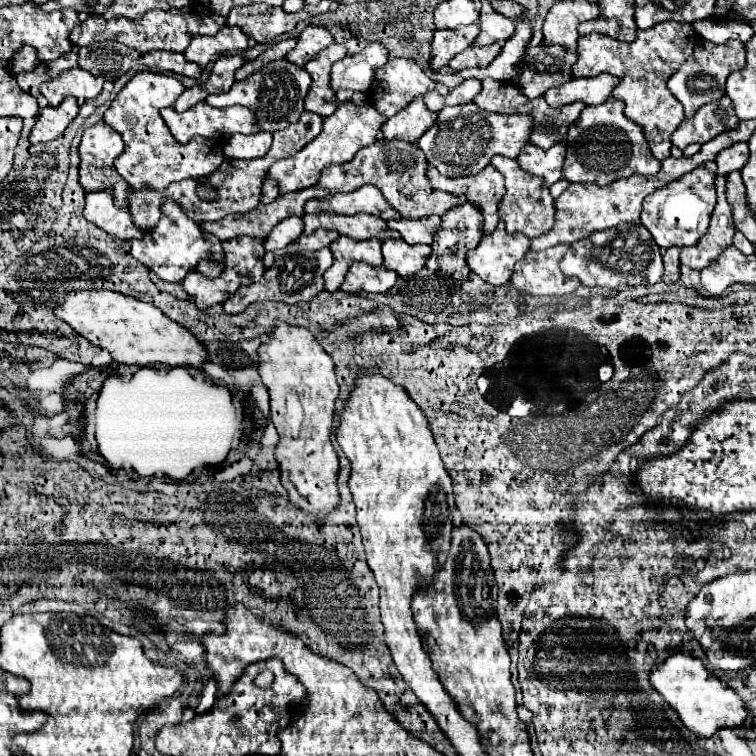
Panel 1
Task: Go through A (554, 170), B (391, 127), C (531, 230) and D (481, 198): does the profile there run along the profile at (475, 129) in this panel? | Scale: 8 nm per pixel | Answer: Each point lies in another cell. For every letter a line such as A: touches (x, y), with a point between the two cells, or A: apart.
A: touches (521, 149)
B: touches (429, 128)
C: touches (502, 155)
D: touches (457, 176)

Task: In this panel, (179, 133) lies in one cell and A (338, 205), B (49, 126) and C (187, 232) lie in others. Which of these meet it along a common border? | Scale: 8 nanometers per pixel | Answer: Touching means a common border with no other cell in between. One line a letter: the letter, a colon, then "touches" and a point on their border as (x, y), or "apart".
A: apart
B: apart
C: apart

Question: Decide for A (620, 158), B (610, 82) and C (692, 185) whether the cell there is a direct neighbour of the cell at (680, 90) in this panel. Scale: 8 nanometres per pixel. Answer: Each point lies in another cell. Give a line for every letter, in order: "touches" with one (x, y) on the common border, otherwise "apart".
A: apart
B: apart
C: apart

